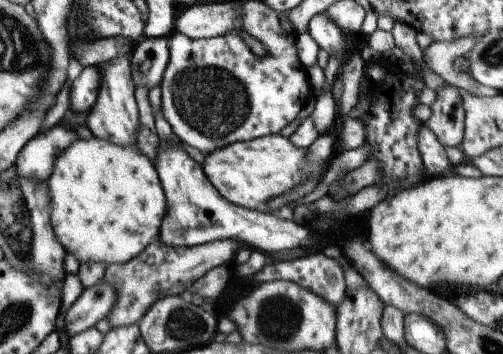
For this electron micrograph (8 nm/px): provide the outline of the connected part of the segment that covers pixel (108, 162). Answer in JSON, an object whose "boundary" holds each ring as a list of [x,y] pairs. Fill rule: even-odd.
{"boundary":[[[75,140],[63,154],[57,156],[48,180],[51,226],[67,254],[73,254],[79,264],[101,262],[125,264],[139,256],[159,237],[159,228],[167,214],[167,199],[161,180],[151,162],[136,146],[119,146],[108,140]]]}

